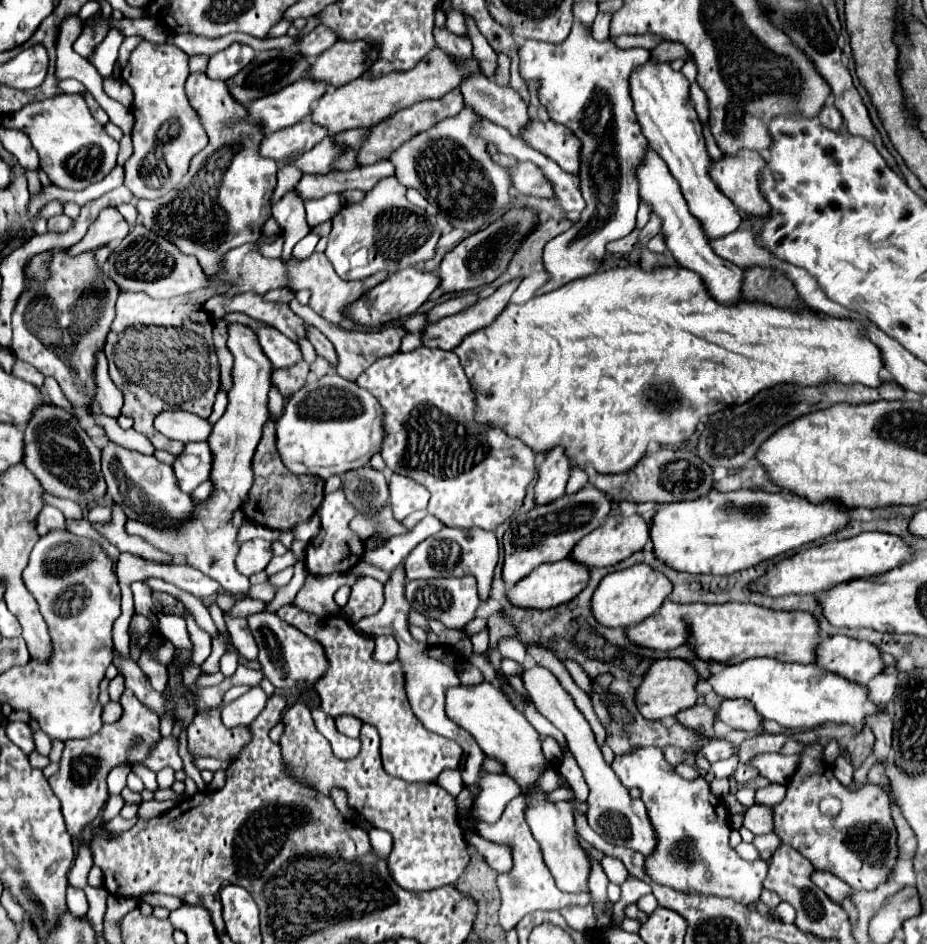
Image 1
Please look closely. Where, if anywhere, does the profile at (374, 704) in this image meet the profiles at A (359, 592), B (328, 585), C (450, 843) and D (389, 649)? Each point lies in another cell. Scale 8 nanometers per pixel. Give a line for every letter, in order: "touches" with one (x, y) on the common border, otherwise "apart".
A: touches (346, 618)
B: touches (313, 612)
C: touches (382, 763)
D: touches (375, 658)

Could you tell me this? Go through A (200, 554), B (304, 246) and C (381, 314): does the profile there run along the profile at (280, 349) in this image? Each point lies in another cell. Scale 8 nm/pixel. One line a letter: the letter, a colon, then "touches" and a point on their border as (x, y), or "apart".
A: touches (257, 339)
B: apart
C: apart

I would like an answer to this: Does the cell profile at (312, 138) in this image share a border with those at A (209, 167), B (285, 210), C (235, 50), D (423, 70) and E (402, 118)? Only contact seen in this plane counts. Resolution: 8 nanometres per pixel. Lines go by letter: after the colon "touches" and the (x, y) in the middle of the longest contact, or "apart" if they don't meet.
A: touches (262, 155)
B: apart
C: apart
D: touches (319, 125)
E: apart

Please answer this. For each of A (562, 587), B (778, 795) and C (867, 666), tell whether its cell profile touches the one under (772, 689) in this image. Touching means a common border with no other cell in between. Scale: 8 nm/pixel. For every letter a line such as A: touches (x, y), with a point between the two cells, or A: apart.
A: apart
B: apart
C: touches (838, 674)

